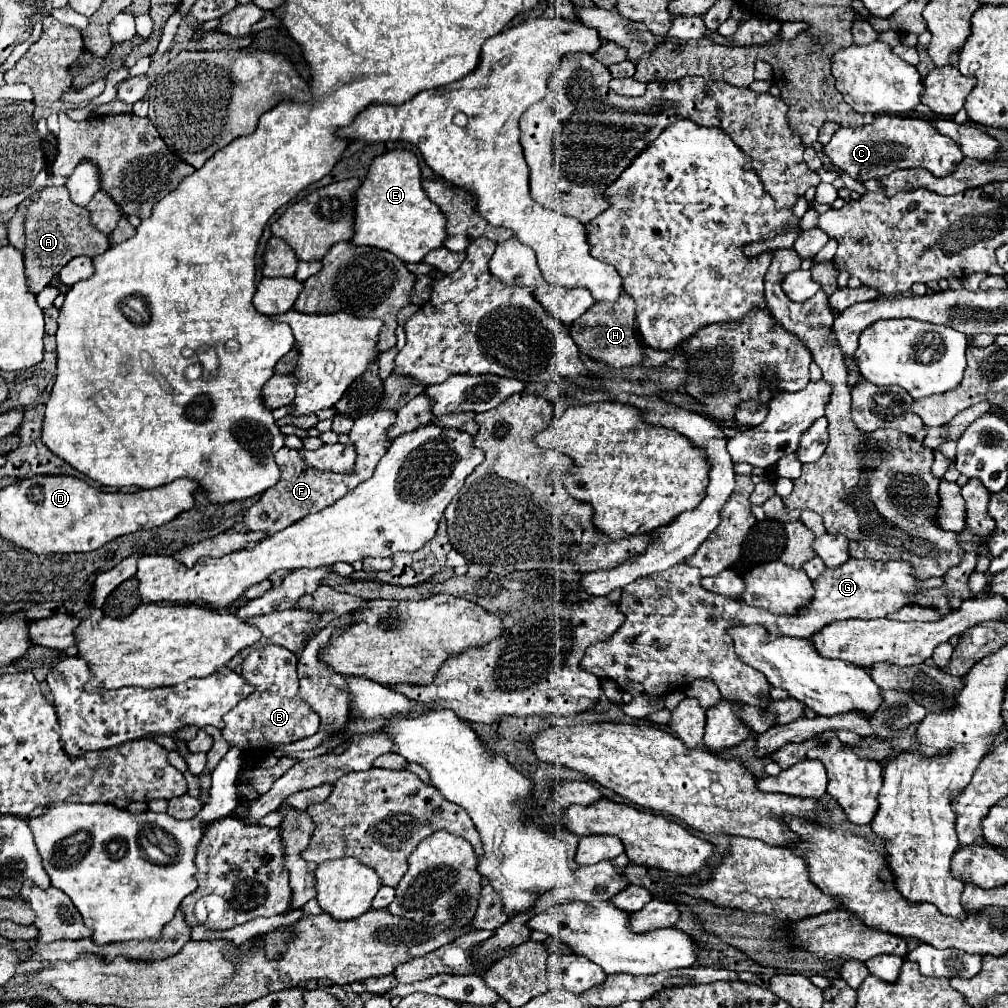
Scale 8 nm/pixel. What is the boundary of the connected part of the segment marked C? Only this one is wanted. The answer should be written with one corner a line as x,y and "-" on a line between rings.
876,115
872,123
860,125
860,127
840,127
832,139
822,149
828,157
834,169
830,171
830,177
838,177
840,171
846,171
852,179
868,181
868,179
880,179
896,169
914,169
922,167
934,173
934,177
946,177
950,175
956,165
962,161
962,151
950,137
944,137
938,133
938,129
920,117
902,117
902,115

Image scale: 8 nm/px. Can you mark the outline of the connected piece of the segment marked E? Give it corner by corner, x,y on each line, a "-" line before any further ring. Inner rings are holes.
392,149
392,151
386,151
378,157
374,157
360,189
354,193
356,195
356,221
354,221
354,237
350,239
350,243
354,243
356,247
368,245
368,247
378,247
378,249
390,251
404,263
420,263
426,253
430,253
432,249
438,249
446,237
444,215
426,197
424,189
420,187
420,181
422,181
422,177
420,177
418,159
412,151

